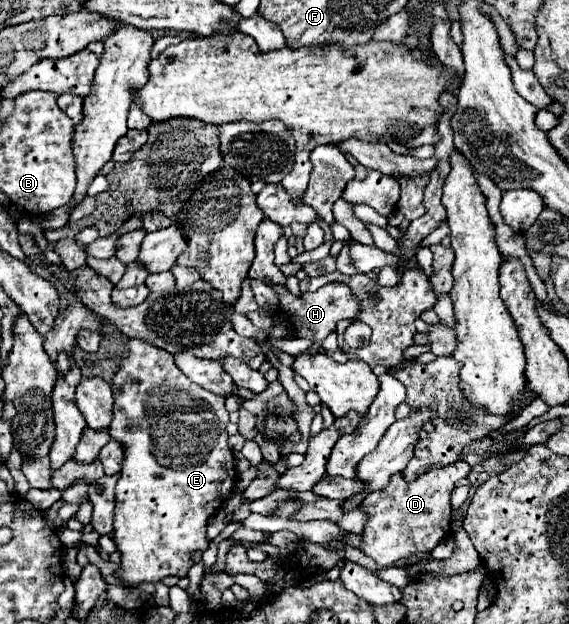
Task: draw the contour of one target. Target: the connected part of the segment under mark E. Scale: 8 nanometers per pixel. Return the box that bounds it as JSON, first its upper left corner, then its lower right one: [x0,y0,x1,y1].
[110,338,236,586]

